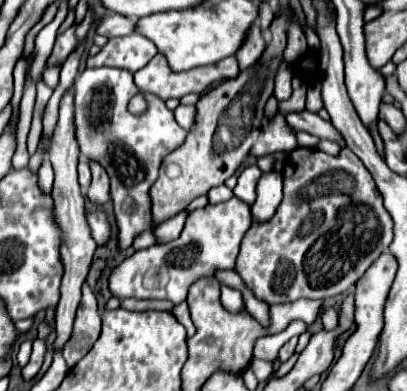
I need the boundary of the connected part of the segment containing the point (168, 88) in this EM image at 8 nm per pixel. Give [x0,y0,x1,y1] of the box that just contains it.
[134,53,238,99]

